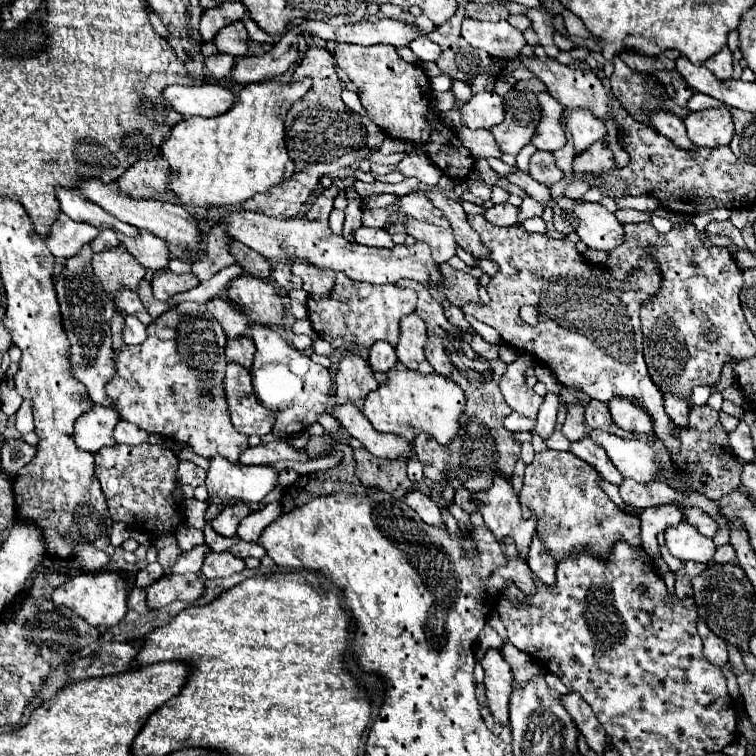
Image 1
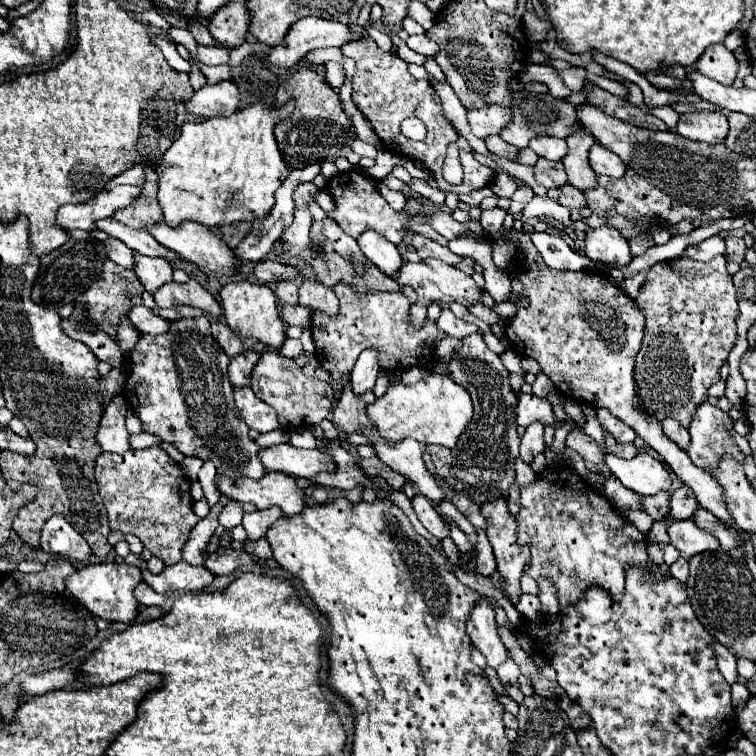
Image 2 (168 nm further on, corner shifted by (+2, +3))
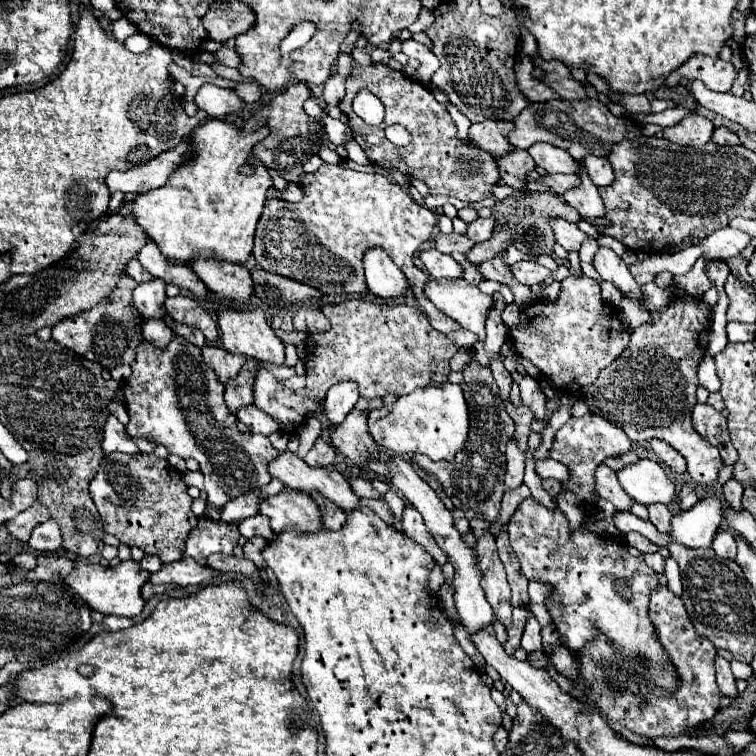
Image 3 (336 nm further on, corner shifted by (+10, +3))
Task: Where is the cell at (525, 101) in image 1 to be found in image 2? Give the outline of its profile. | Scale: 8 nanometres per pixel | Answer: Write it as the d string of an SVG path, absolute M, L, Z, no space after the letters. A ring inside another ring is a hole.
M516 91L516 93L512 93L512 121L500 131L500 137L518 149L524 149L524 147L528 147L528 141L532 137L552 135L552 137L566 139L568 135L572 135L580 127L582 125L576 119L574 105L570 105L568 101L556 99L548 93L538 95L538 93L530 93L530 91Z

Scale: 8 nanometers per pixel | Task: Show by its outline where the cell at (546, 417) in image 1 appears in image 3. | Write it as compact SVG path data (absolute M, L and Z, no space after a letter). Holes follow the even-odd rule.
M514 441L506 447L506 475L504 475L504 491L512 491L522 485L524 479L524 453L518 449Z

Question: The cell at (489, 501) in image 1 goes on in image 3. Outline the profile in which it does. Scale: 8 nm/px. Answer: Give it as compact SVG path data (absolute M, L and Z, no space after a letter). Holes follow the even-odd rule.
M472 519L470 527L472 527L472 535L476 537L474 553L478 557L478 569L482 573L482 583L480 585L486 593L488 603L492 605L496 621L502 623L508 629L512 625L510 585L506 581L504 565L498 557L496 541L492 539L492 535L488 531L490 523L484 523L484 519Z

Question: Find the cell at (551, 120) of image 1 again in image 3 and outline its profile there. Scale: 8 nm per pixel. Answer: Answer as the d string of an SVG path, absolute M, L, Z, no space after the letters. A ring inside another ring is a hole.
M546 143L532 145L528 153L536 161L536 165L546 169L548 173L578 173L582 167L582 163L572 159L566 151L560 151L558 147L552 147Z

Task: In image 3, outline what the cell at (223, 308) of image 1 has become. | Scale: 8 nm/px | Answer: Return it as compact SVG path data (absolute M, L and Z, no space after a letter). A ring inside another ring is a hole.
M204 345L202 357L204 357L204 363L208 365L208 369L212 369L218 375L218 381L222 385L236 379L236 375L240 373L240 369L246 363L246 359L242 355L232 355L228 351L224 351L222 347L214 347L214 345Z

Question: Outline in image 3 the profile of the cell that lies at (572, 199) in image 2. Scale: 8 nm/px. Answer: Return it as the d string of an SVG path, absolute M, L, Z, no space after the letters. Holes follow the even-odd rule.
M528 191L528 193L522 195L520 199L508 197L508 199L500 201L500 203L496 203L496 205L492 207L492 219L494 219L494 223L496 223L496 225L494 225L492 239L486 241L486 243L480 243L480 245L476 243L474 249L466 255L466 259L472 261L472 263L490 261L490 259L496 257L496 255L506 253L508 245L510 245L510 243L516 243L516 241L520 241L520 243L524 243L528 249L532 249L532 255L546 253L546 255L554 257L554 255L552 255L552 239L544 239L544 241L540 243L540 219L542 219L542 223L546 225L544 219L548 219L548 217L560 217L560 219L566 219L566 221L570 221L570 223L578 223L578 221L580 221L580 215L576 215L576 211L572 211L572 207L568 207L558 195L550 195L550 193L530 193L530 191Z

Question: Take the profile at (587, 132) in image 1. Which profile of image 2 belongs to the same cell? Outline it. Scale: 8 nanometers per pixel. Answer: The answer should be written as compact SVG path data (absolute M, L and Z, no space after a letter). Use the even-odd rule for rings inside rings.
M582 127L582 131L568 135L566 141L568 141L568 155L562 159L562 163L568 173L568 183L580 191L586 191L596 185L596 173L588 165L588 151L596 143L596 139L590 135L588 129Z

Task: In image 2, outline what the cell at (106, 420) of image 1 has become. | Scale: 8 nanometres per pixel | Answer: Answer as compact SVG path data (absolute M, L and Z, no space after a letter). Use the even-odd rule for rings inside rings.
M122 395L112 399L112 403L104 409L100 417L100 425L96 431L96 443L102 451L110 453L124 453L130 449L128 445L128 431L124 425L124 413L128 409L128 403Z

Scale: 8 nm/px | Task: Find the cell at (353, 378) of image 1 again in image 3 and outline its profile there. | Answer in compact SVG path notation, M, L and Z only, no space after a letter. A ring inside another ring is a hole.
M358 409L350 411L340 427L330 429L330 439L334 449L348 457L360 471L368 471L368 459L380 455L380 447L376 447L376 441L368 435L366 413Z

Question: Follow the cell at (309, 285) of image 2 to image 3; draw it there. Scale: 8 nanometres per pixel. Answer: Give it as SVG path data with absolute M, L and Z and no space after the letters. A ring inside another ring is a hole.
M302 305L302 307L296 311L294 331L304 331L304 333L312 335L312 333L328 331L328 329L330 329L330 323L328 323L328 319L324 317L324 313L322 313L318 307Z

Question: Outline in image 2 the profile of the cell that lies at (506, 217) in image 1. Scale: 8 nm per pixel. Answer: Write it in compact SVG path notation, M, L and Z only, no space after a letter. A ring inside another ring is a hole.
M494 207L494 209L482 211L480 225L484 227L484 231L498 231L504 223L504 217L506 217L506 211L500 209L500 207Z

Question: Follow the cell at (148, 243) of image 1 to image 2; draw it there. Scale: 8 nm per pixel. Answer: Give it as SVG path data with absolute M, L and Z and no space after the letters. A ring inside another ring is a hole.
M134 251L134 273L146 287L146 291L156 293L156 289L172 281L172 265L162 257L148 257Z

